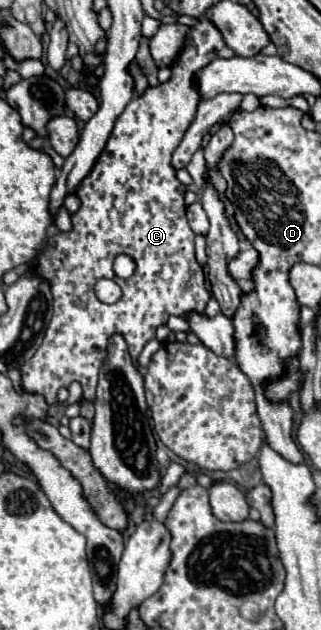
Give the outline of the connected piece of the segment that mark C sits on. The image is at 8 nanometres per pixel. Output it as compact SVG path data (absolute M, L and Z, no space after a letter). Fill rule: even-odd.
M208 18L196 22L194 28L188 30L184 48L180 50L176 62L170 66L172 76L168 82L158 84L154 88L144 90L144 94L134 96L126 110L118 116L114 130L106 142L104 152L100 154L92 172L82 180L76 196L80 198L80 210L72 216L70 232L56 232L46 240L44 250L38 256L38 274L44 276L54 294L54 316L46 330L44 342L36 350L36 354L22 364L22 384L26 392L42 394L48 404L56 404L56 392L62 386L70 386L70 382L80 382L86 400L94 400L98 370L106 358L108 338L114 332L124 334L130 354L136 362L142 346L154 338L156 328L166 324L168 316L184 316L190 310L204 312L210 294L206 290L206 278L202 266L194 256L194 232L186 220L186 204L184 194L186 186L178 182L176 170L170 164L170 156L184 138L188 126L196 116L196 106L200 102L200 94L196 90L196 82L192 82L192 74L202 70L212 62L212 58L230 58L234 52L226 46L220 30ZM116 254L128 254L136 262L136 272L128 280L116 278L112 272L112 260ZM100 278L110 278L120 284L122 298L116 304L102 304L94 296L94 284Z

